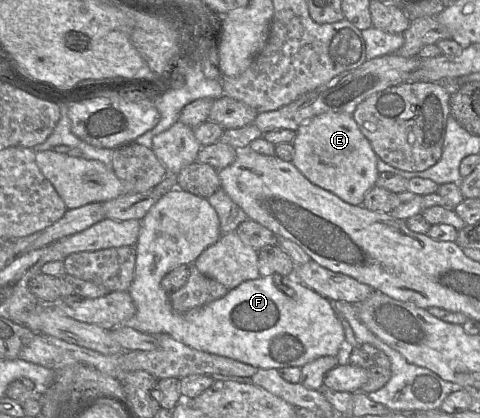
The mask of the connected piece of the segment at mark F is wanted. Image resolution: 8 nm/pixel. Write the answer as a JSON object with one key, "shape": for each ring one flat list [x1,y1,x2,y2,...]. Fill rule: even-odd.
{"shape":[[177,188,163,196,156,196,155,204,141,221,140,233,135,244,135,274,128,293,133,299,136,313,126,325,151,335,168,334,193,349,225,356,263,369,302,367,319,357,336,356,345,346,345,332,334,310,333,301,300,283,295,277,260,276,242,282,229,290,224,297,203,307,184,313,173,309,169,294,161,286,161,280,172,269,193,264,200,254,220,237,219,217,206,198],[280,285,290,287,293,296,285,294]]}

